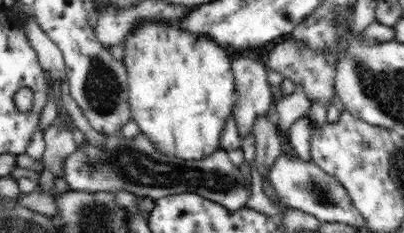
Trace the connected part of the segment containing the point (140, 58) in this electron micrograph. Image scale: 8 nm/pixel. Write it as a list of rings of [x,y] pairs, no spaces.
[[[148,21],[142,23],[135,31],[129,32],[124,43],[123,64],[128,72],[128,99],[132,119],[138,124],[140,133],[143,133],[151,142],[154,143],[157,150],[169,156],[177,156],[183,161],[202,160],[212,156],[214,152],[221,149],[219,138],[221,132],[225,130],[225,122],[231,116],[234,109],[235,100],[235,77],[232,71],[232,61],[222,46],[219,46],[214,40],[211,40],[205,34],[191,34],[183,31],[183,28],[177,24],[163,23],[163,21]]]

